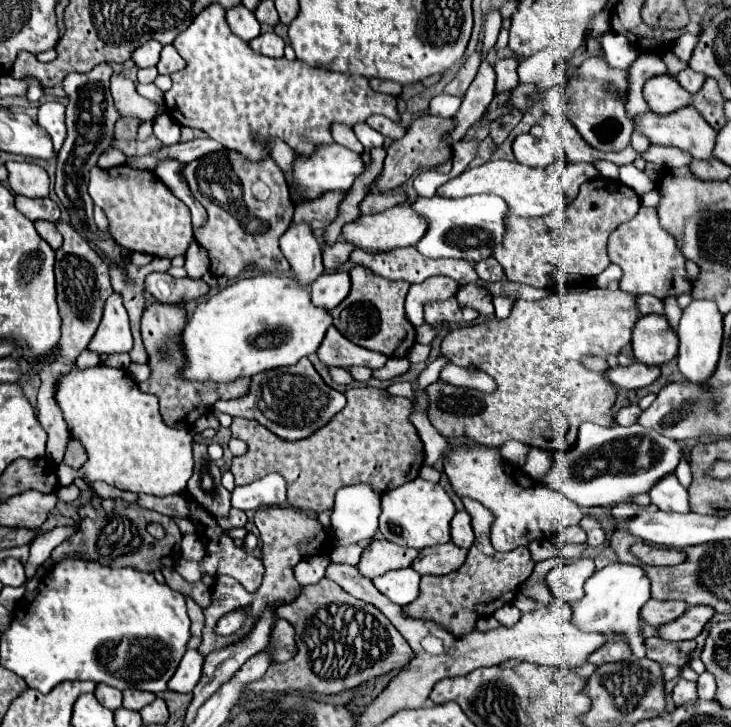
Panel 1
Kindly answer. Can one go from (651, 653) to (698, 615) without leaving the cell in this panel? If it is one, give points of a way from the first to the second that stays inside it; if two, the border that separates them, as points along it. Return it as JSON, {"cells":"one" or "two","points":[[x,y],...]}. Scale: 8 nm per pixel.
{"cells":"two","points":[[658,636],[662,637],[662,639],[667,639],[670,641],[695,640]]}

